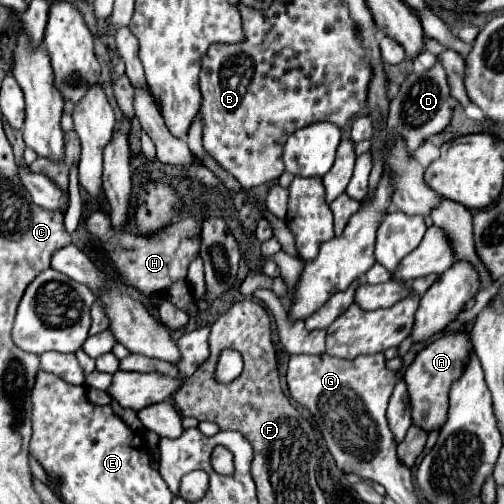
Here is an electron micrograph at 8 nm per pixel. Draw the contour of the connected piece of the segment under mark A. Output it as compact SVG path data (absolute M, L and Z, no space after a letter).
M448 334L430 342L422 352L418 352L418 356L414 358L414 362L408 366L404 374L414 426L420 426L422 430L428 430L428 432L444 426L448 416L450 384L462 376L470 350L472 350L472 342L468 334Z

